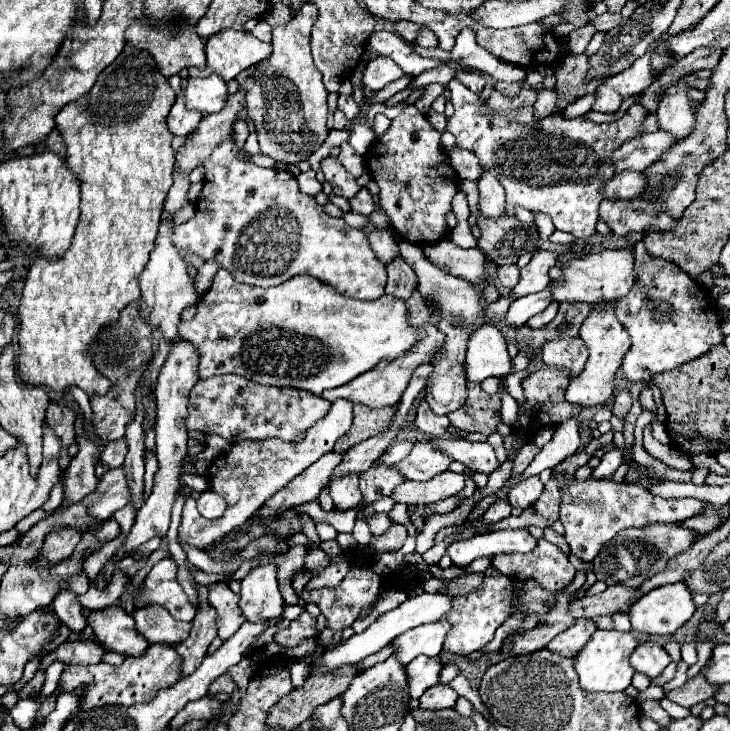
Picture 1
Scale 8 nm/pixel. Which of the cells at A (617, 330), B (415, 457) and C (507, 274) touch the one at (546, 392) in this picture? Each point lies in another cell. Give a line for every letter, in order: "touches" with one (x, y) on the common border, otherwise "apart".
A: touches (566, 399)
B: apart
C: apart

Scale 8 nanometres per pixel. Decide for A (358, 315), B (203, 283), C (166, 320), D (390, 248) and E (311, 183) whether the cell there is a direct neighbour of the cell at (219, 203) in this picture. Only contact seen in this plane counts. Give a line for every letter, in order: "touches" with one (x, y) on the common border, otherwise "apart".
A: touches (297, 275)
B: touches (215, 261)
C: touches (171, 239)
D: touches (374, 251)
E: touches (302, 191)

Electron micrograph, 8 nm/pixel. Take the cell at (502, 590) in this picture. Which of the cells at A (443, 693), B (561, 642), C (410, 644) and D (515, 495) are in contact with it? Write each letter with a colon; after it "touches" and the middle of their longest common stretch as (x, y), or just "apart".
A: apart
B: apart
C: touches (447, 633)
D: apart

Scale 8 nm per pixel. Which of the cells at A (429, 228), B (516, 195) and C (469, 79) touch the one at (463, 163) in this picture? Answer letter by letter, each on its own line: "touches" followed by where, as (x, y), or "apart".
A: touches (452, 166)
B: touches (471, 152)
C: apart

